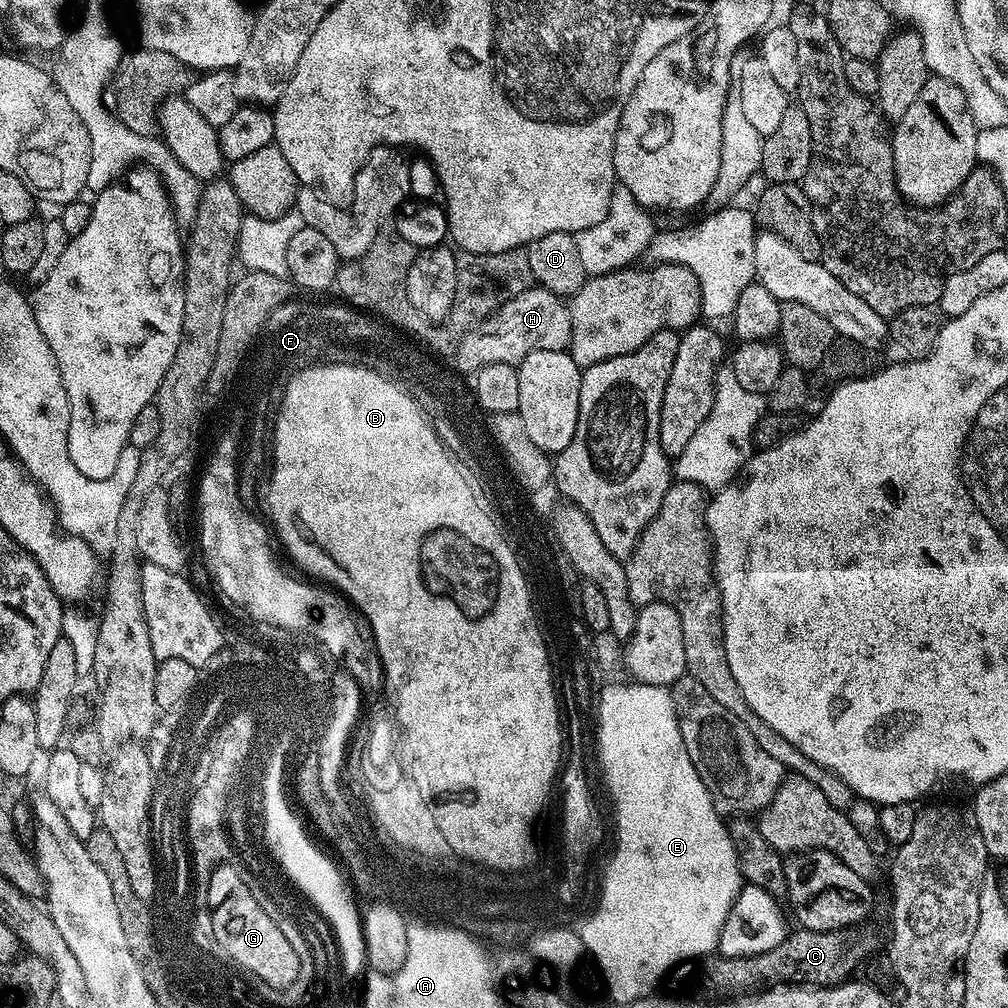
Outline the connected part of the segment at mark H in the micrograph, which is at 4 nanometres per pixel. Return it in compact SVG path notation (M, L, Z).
M539 286L526 289L518 298L506 302L489 320L484 321L472 343L462 346L459 371L475 374L490 362L506 362L519 366L526 354L538 350L565 351L572 342L572 310L565 297Z

